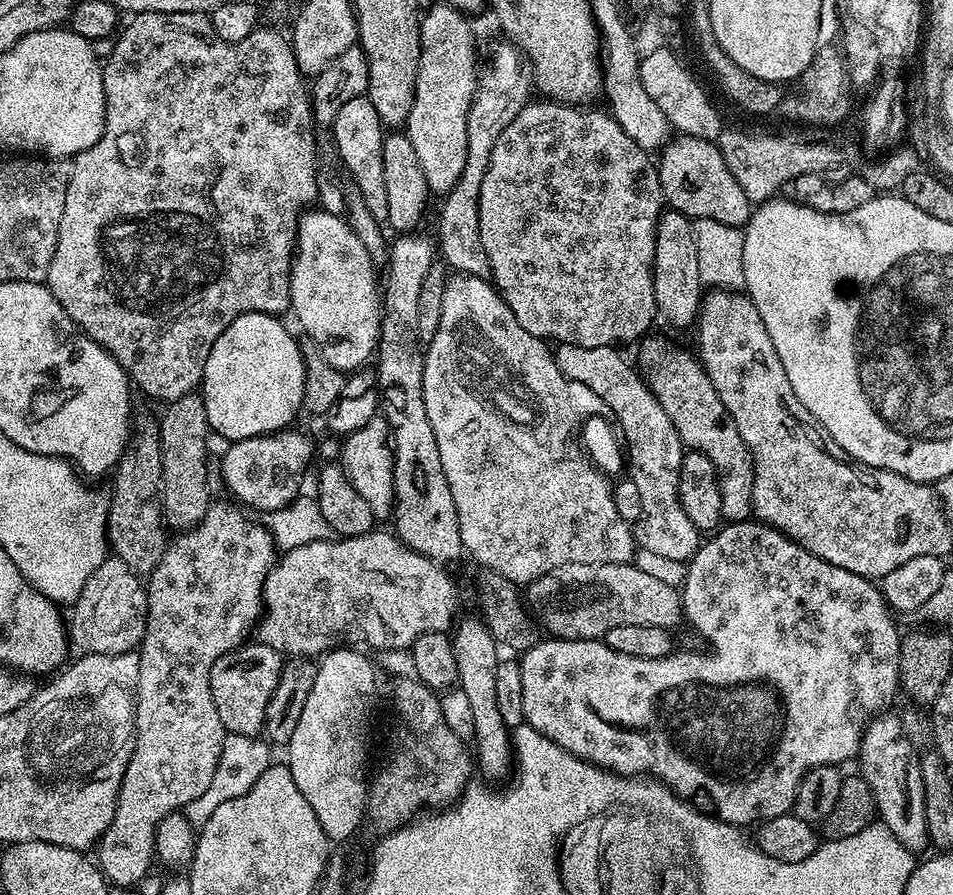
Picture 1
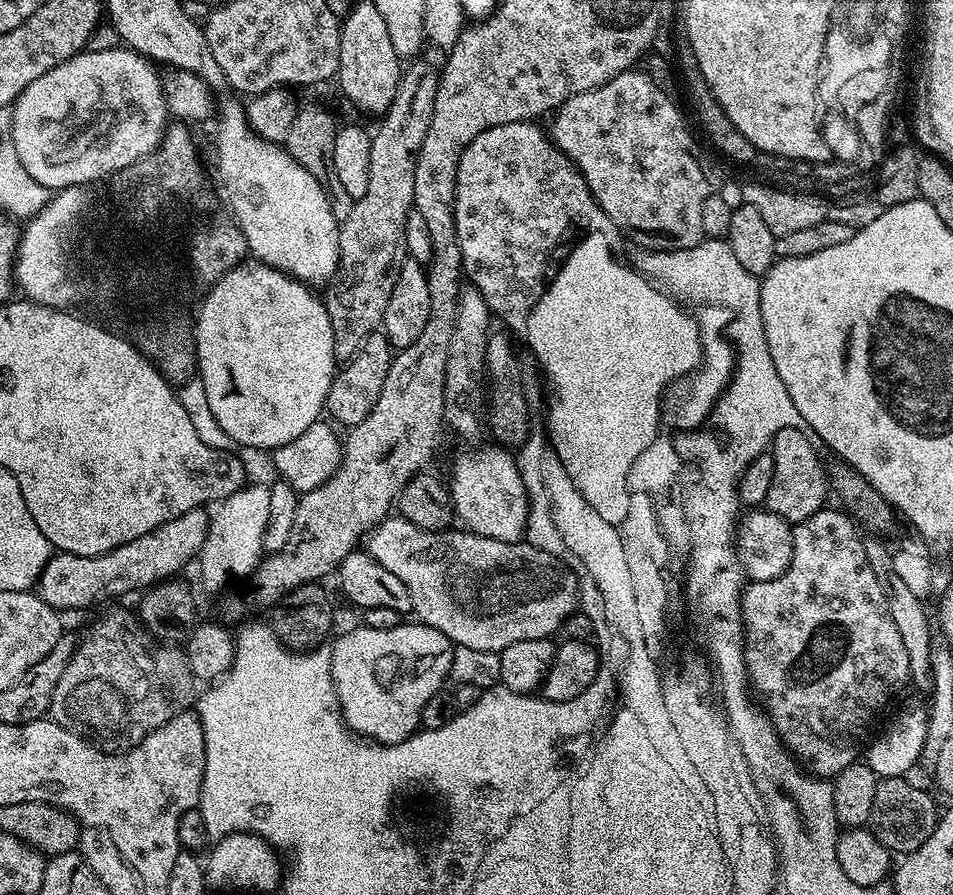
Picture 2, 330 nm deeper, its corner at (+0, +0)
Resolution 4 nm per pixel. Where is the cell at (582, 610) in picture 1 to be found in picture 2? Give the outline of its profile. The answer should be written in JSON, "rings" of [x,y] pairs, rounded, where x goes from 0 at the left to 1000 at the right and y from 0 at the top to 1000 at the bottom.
{"rings":[[[419,574],[408,575],[406,580],[396,585],[384,600],[384,615],[397,628],[401,628],[401,632],[405,632],[405,637],[409,637],[418,646],[418,650],[422,650],[422,655],[426,655],[426,659],[430,664],[430,673],[432,674],[432,684],[435,692],[442,697],[450,697],[455,704],[460,704],[464,708],[468,708],[468,713],[474,716],[475,721],[492,723],[496,726],[516,727],[524,730],[531,722],[535,722],[539,717],[552,717],[553,715],[573,715],[582,712],[582,706],[587,707],[597,688],[607,679],[607,663],[604,644],[599,635],[591,627],[577,620],[573,615],[562,612],[555,606],[523,606],[518,601],[510,601],[502,599],[497,594],[490,592],[467,593],[449,593],[441,591]]]}

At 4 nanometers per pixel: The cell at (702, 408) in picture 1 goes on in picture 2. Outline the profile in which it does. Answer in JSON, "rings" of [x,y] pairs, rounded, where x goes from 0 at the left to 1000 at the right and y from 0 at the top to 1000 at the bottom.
{"rings":[[[844,478],[816,480],[808,497],[812,512],[812,535],[808,537],[804,568],[832,588],[850,579],[850,574],[858,574],[866,566],[868,559],[865,558],[871,554],[871,532],[855,499],[853,488]]]}

